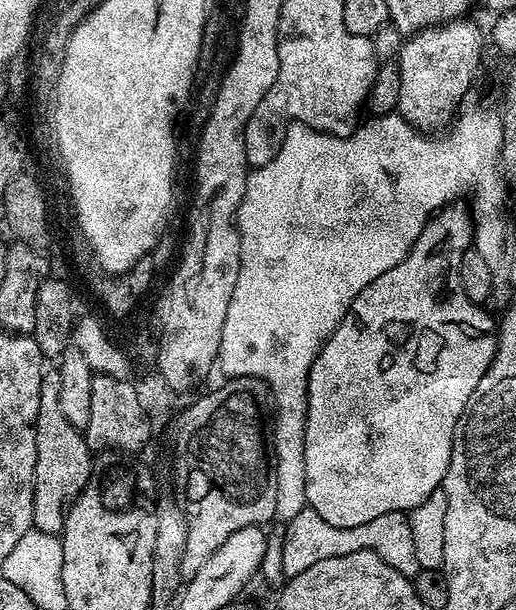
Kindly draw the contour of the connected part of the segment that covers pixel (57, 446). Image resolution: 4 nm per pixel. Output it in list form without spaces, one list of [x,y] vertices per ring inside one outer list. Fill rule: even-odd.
[[[49,369],[41,376],[41,404],[35,429],[35,477],[33,478],[33,527],[57,535],[65,530],[65,516],[74,499],[89,484],[95,466],[91,448],[82,430],[71,425],[59,409],[60,370]]]

